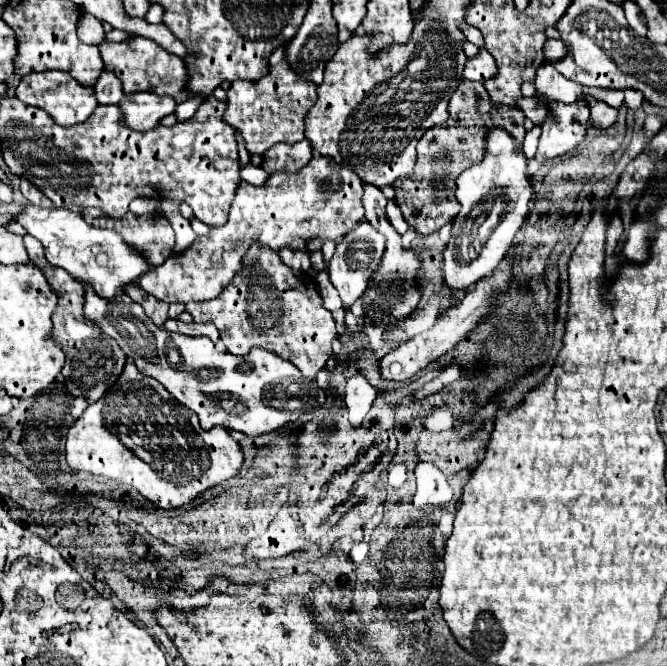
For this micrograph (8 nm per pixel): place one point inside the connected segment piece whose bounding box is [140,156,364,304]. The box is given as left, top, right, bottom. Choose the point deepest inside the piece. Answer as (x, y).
(324, 200)

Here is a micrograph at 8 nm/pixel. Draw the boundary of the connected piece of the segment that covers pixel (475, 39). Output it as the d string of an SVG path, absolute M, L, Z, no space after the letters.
M464 22L458 25L458 28L463 32L466 39L478 47L484 47L484 38L482 33L472 25Z

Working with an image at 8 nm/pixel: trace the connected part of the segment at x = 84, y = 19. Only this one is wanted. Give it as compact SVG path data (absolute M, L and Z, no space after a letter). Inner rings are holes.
M83 13L77 22L77 36L84 44L100 44L104 40L102 22L88 13Z

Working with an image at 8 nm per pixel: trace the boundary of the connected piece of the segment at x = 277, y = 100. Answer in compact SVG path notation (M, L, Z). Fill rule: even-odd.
M278 46L270 58L270 72L258 82L236 80L226 92L226 114L222 120L230 124L244 140L250 154L264 156L278 142L294 144L304 140L304 116L316 102L316 84L298 76L286 64L286 46Z

